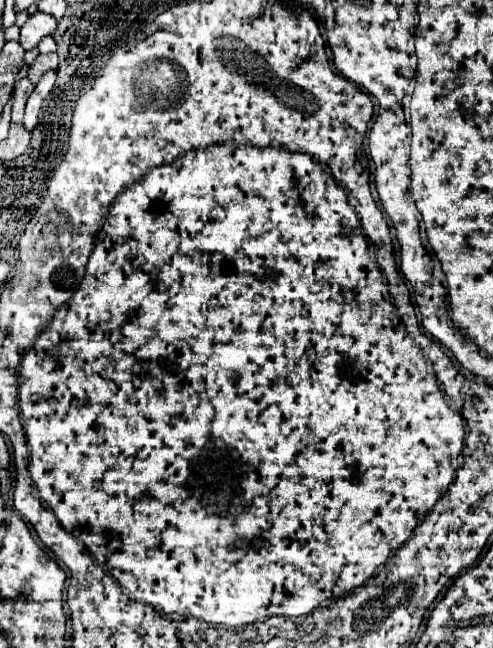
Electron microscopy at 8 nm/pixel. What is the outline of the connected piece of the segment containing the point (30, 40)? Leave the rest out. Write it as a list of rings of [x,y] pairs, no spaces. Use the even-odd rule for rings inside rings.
[[[36,12],[22,26],[22,30],[20,30],[20,44],[24,46],[24,50],[34,50],[40,44],[42,38],[52,36],[56,26],[58,26],[56,18],[50,18],[50,14],[44,14],[44,12]]]

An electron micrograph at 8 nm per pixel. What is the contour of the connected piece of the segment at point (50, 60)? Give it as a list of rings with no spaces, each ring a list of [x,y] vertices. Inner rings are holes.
[[[52,52],[52,54],[40,54],[36,58],[34,64],[30,64],[30,70],[28,70],[28,78],[32,84],[36,84],[44,72],[48,70],[56,70],[58,68],[58,54]]]

